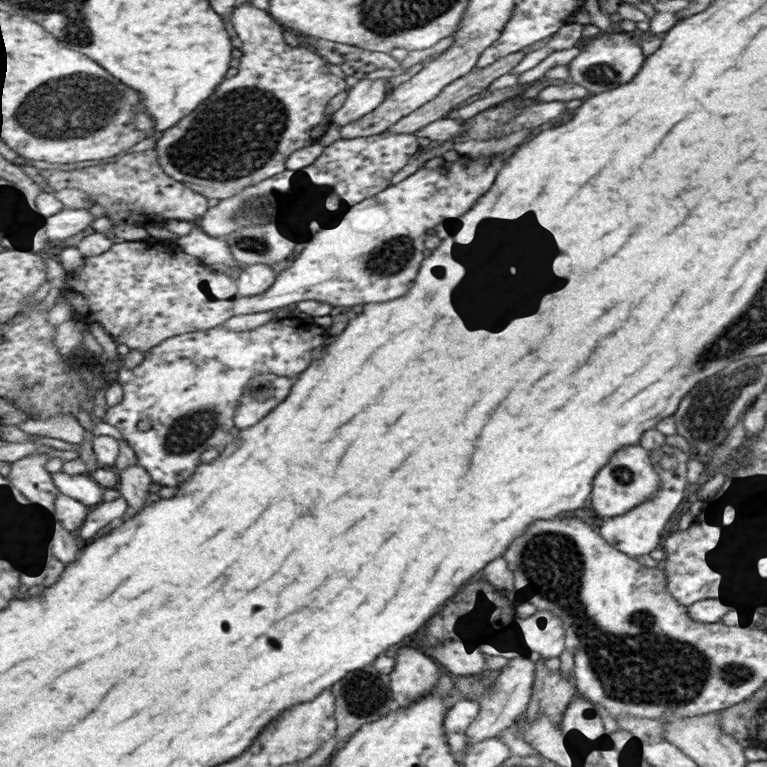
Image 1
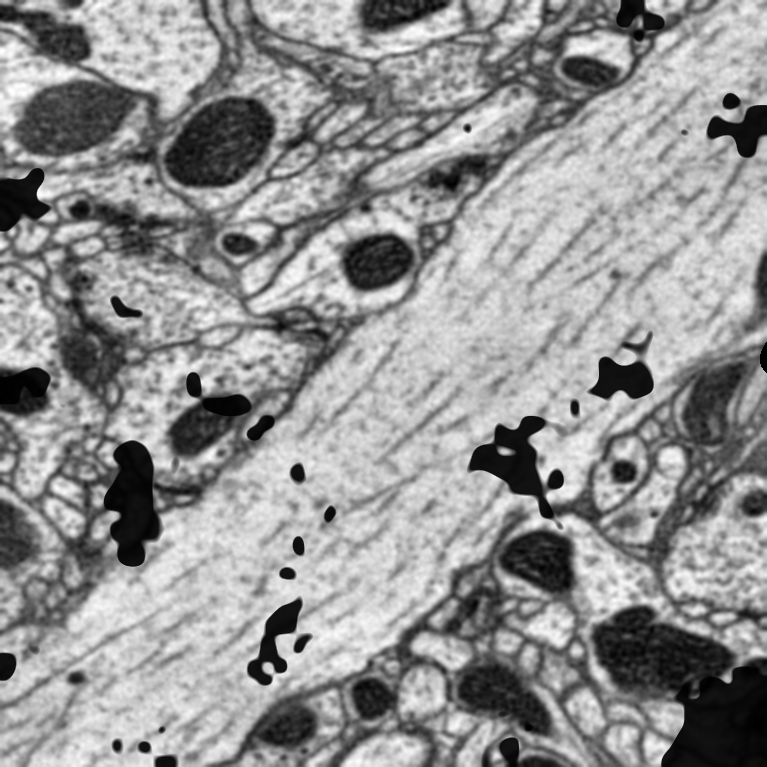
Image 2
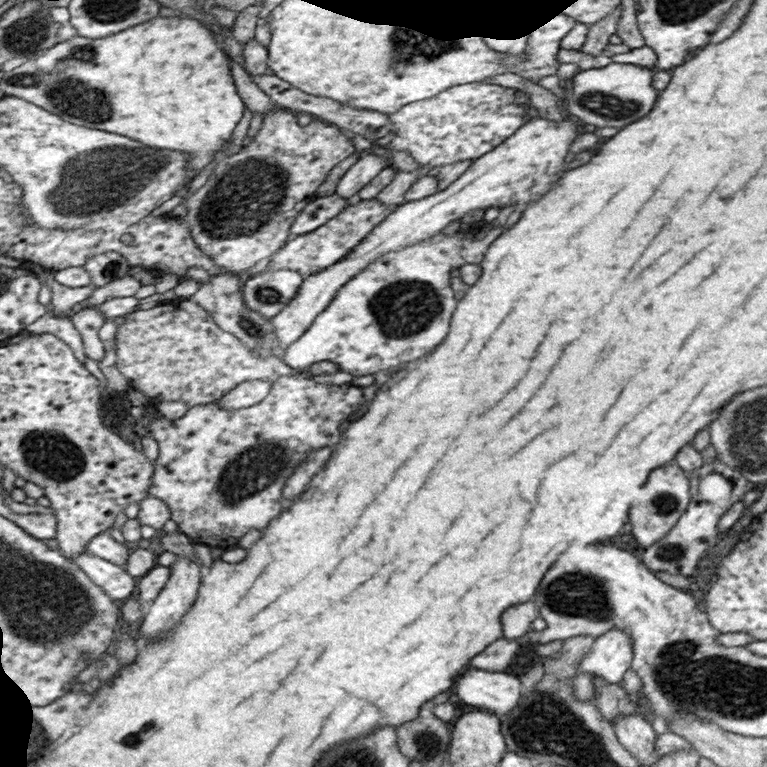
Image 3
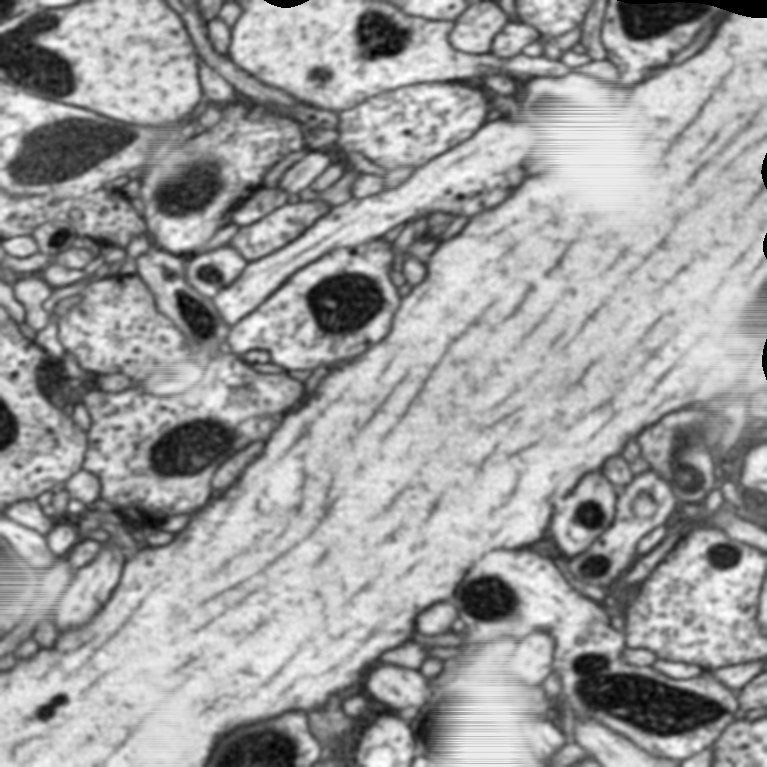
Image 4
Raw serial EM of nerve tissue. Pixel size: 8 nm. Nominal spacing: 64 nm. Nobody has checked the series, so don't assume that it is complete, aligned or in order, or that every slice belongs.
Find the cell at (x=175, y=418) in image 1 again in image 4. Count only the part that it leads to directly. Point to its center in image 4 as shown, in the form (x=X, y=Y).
(x=157, y=454)

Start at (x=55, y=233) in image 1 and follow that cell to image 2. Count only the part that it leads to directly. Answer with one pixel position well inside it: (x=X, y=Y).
(x=67, y=234)

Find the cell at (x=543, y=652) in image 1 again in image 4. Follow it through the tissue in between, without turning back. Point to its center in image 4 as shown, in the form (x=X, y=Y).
(x=533, y=660)

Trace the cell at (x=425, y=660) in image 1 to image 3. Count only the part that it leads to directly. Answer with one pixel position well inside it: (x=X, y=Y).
(x=476, y=747)

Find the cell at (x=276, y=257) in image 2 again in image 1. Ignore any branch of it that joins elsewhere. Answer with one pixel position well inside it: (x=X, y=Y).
(x=255, y=279)

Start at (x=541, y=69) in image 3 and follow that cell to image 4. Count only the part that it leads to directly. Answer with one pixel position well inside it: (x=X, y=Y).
(x=507, y=44)

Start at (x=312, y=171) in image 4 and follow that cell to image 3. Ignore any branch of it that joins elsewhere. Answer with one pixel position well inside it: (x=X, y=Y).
(x=368, y=166)

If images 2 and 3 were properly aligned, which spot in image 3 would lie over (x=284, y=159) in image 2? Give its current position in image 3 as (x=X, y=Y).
(x=309, y=211)

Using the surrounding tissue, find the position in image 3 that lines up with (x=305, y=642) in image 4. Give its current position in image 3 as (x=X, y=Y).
(x=390, y=650)

